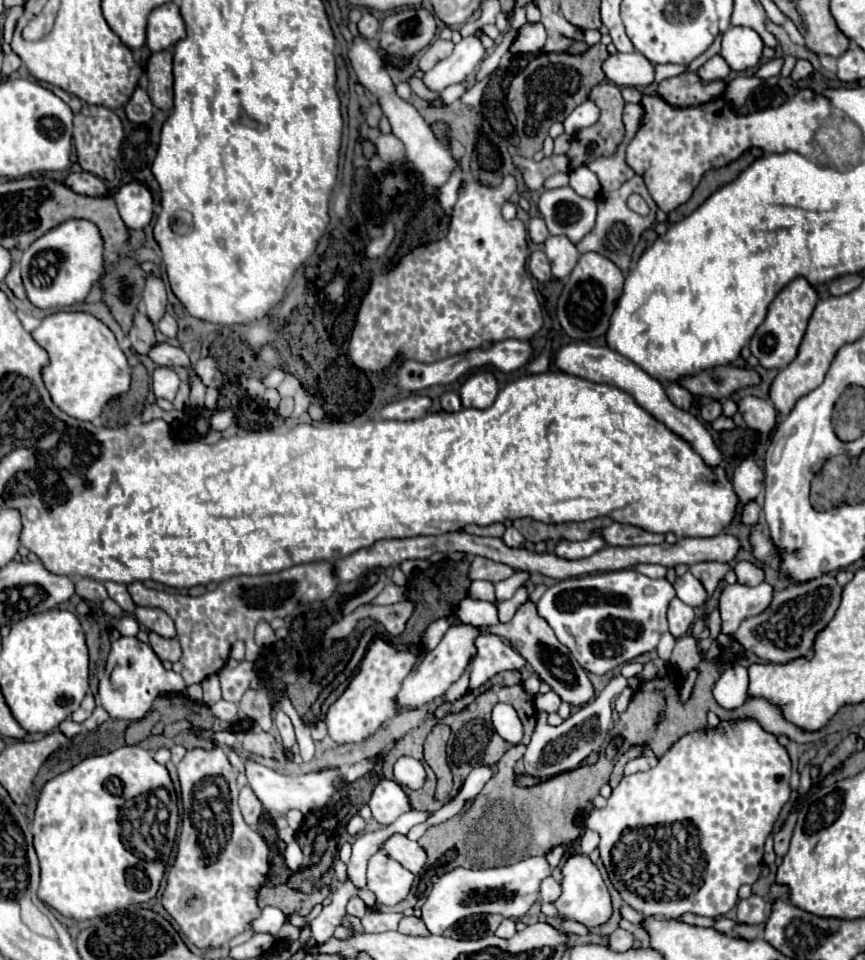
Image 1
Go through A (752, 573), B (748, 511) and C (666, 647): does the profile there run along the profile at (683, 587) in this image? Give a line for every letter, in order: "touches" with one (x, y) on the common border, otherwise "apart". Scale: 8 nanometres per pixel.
A: apart
B: apart
C: apart

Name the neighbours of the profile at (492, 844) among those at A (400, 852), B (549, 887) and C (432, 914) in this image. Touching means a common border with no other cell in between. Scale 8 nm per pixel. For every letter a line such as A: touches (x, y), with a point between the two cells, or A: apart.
A: touches (426, 854)
B: apart
C: touches (502, 865)

